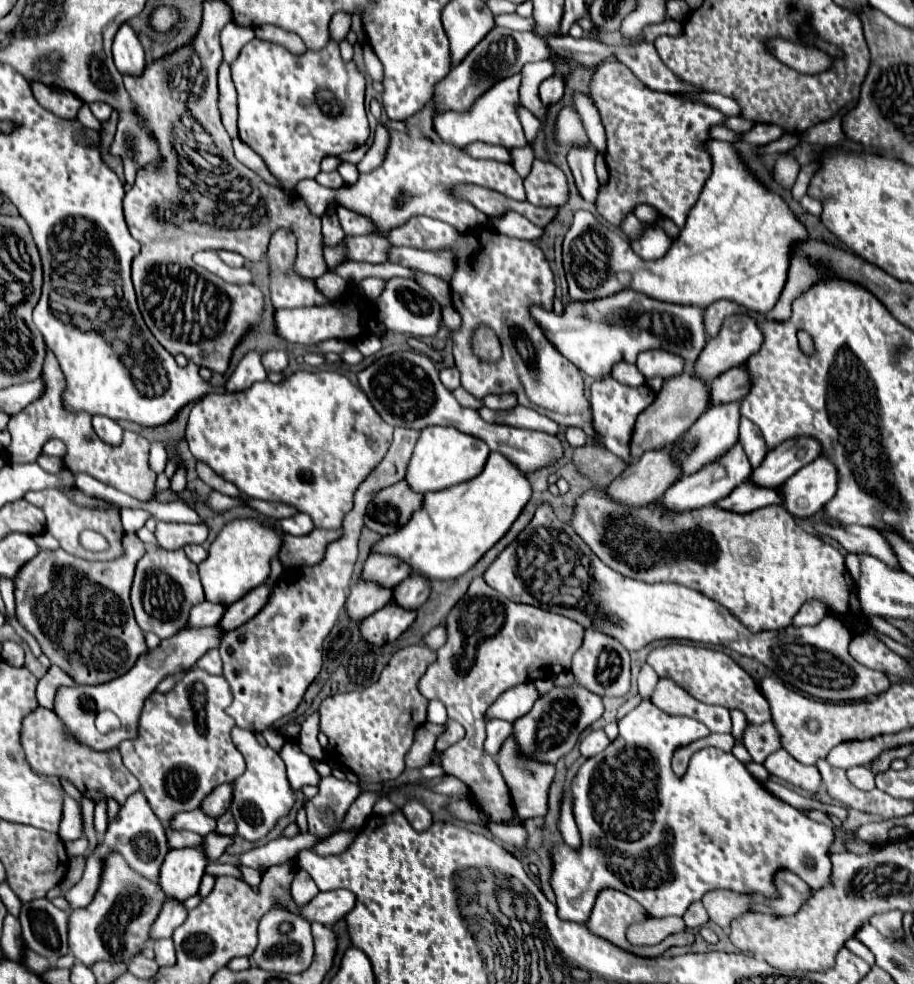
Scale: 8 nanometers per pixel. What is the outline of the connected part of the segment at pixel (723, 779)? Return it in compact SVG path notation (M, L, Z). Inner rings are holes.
M641 701L633 711L619 719L619 735L609 749L587 759L573 783L573 813L581 833L581 847L571 849L565 843L551 847L551 887L557 897L559 917L585 923L597 895L603 889L617 889L633 897L651 917L683 917L687 907L705 893L727 889L735 893L755 893L765 899L777 897L773 877L781 869L799 875L811 889L823 889L831 877L829 847L835 841L833 827L817 823L785 801L769 793L733 753L705 747L691 757L685 777L675 777L671 757L675 749L707 737L709 729L693 717L669 715L651 701ZM805 857L815 859L813 869L805 869Z

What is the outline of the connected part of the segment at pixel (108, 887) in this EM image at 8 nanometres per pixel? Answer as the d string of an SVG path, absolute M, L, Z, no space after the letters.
M119 853L109 855L103 867L103 887L97 889L91 905L87 909L75 909L69 915L69 949L87 967L97 961L129 963L151 939L151 925L165 903L161 887L135 873Z

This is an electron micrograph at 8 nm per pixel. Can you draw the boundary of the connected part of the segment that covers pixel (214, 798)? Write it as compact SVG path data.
M223 783L217 789L213 789L213 793L209 793L209 797L205 797L201 809L205 809L205 813L209 813L211 817L221 817L229 805L233 801L233 783Z

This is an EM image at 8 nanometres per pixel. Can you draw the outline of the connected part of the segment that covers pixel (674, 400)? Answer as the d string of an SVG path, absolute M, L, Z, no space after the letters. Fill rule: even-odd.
M687 369L681 375L673 375L673 377L665 379L663 389L657 393L655 403L649 409L645 409L635 423L631 455L639 457L645 451L661 449L667 443L675 443L677 439L683 437L683 433L689 431L689 427L699 419L699 415L703 415L709 407L711 407L709 383L695 377L693 369Z

